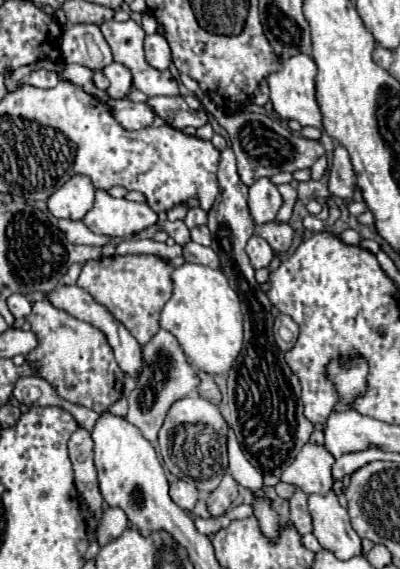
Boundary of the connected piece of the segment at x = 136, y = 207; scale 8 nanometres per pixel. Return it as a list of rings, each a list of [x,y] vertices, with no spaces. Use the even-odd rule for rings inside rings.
[[[96,191],[94,207],[82,223],[96,235],[126,239],[156,225],[156,221],[158,215],[146,203],[114,199],[106,191]]]

